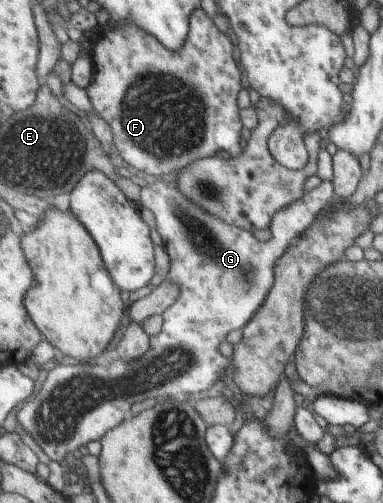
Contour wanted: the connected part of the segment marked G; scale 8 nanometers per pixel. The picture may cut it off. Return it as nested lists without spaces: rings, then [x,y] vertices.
[[[160,180],[148,184],[141,189],[139,204],[154,214],[155,229],[169,256],[169,271],[165,278],[173,280],[180,292],[177,299],[162,313],[160,331],[150,337],[150,351],[142,358],[126,362],[108,355],[99,363],[69,361],[58,364],[46,375],[34,399],[29,399],[16,410],[16,420],[30,433],[30,437],[35,439],[49,459],[62,465],[67,455],[84,452],[87,443],[97,439],[101,441],[113,428],[131,417],[133,402],[155,397],[203,396],[203,389],[217,387],[219,371],[227,369],[227,359],[219,357],[217,353],[221,335],[231,329],[243,327],[253,317],[273,285],[273,267],[285,253],[286,244],[273,239],[257,241],[246,229],[223,223],[209,212],[198,208],[182,195],[175,182]]]

